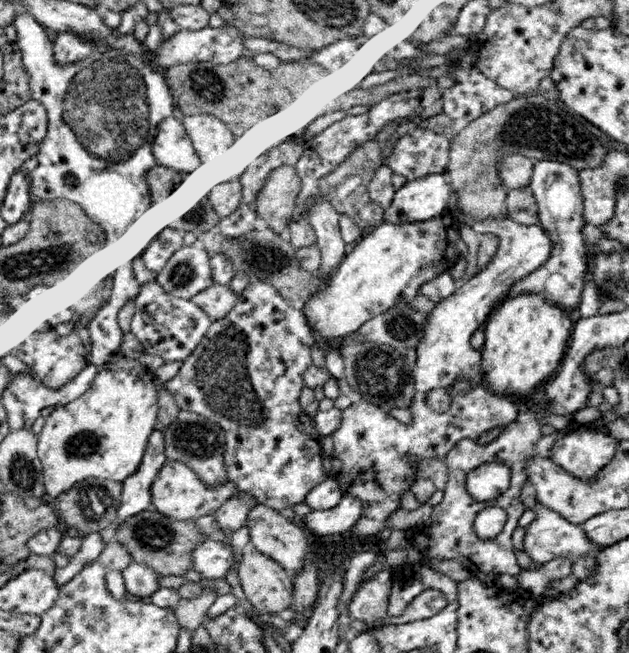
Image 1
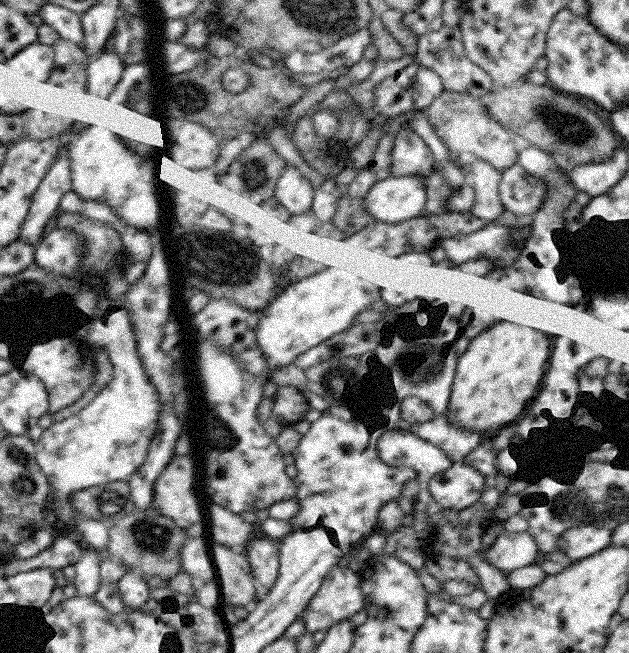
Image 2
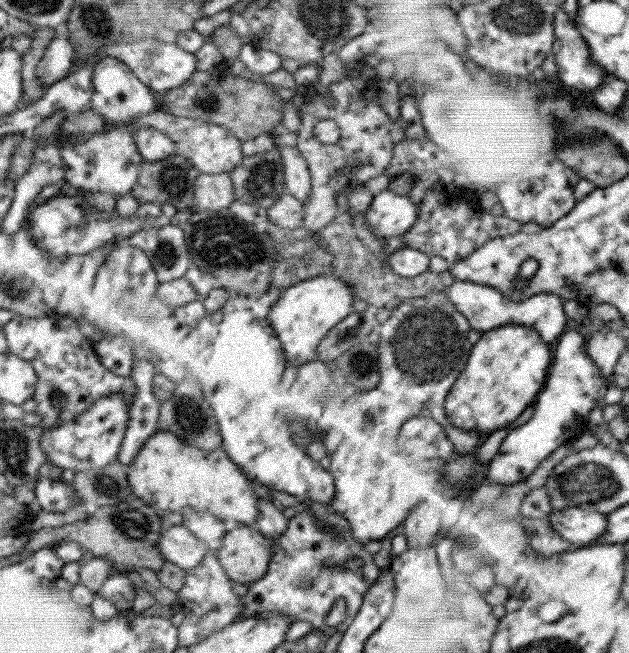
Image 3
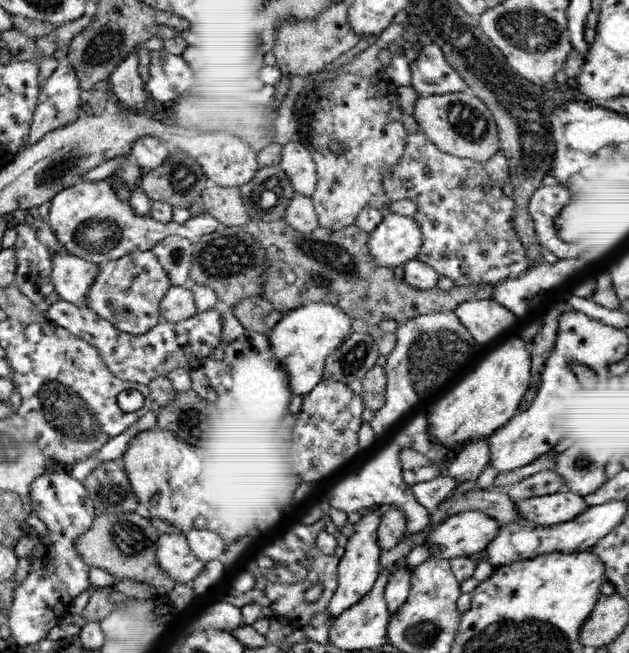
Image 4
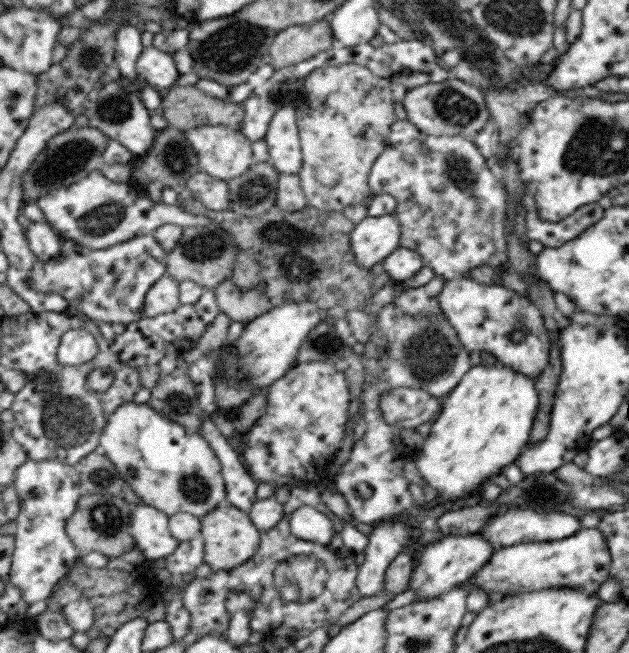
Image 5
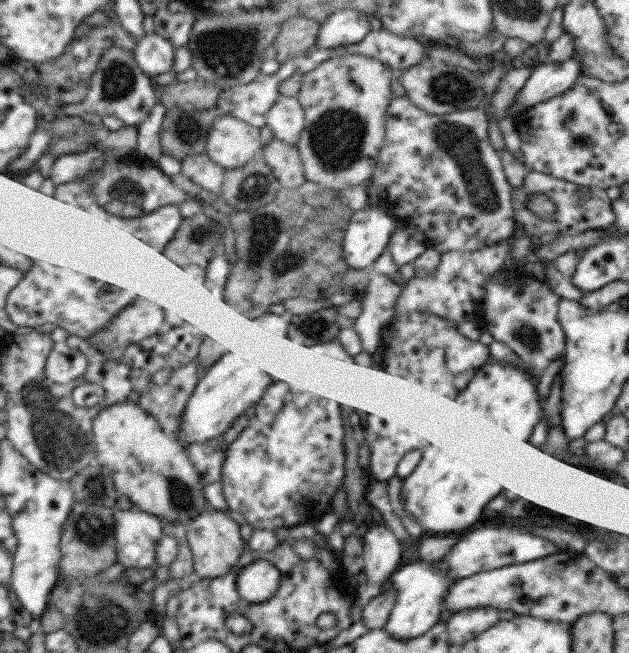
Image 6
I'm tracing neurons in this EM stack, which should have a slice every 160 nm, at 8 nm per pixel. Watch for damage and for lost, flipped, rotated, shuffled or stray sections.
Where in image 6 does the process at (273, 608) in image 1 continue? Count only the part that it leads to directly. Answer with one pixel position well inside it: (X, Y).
(216, 542)

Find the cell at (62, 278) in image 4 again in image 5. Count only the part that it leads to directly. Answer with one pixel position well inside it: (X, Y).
(45, 244)

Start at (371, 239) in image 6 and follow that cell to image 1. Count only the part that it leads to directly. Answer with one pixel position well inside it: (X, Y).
(424, 199)

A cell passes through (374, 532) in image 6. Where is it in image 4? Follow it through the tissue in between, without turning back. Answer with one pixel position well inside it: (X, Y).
(358, 571)

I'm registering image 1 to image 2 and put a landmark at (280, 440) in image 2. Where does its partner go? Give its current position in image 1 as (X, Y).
(320, 433)

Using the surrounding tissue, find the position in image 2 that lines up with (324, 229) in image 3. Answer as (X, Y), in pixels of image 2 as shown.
(312, 225)

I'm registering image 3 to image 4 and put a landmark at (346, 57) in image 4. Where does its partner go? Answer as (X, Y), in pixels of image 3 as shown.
(335, 49)

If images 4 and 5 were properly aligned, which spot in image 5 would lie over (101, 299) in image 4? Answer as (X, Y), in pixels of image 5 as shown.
(95, 292)

